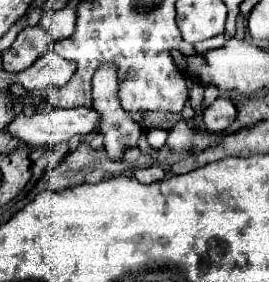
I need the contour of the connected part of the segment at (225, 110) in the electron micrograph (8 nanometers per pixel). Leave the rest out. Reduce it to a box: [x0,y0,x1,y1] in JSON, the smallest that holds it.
[203,98,235,132]

